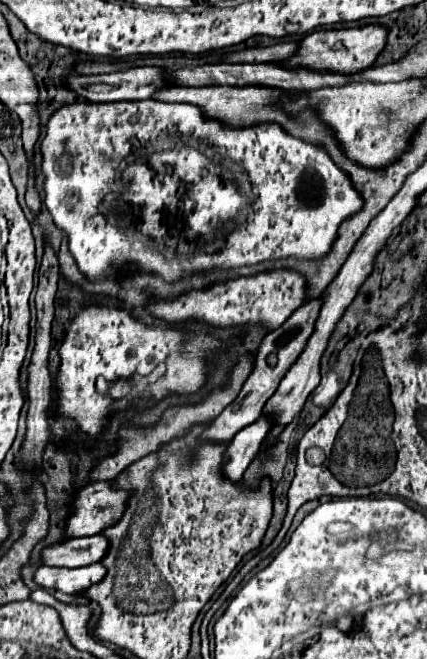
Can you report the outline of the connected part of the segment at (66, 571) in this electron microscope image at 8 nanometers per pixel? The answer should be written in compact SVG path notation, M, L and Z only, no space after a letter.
M101 563L87 565L87 567L47 567L39 565L35 569L35 583L45 589L57 589L63 593L79 593L93 583L99 583L105 575L105 567Z

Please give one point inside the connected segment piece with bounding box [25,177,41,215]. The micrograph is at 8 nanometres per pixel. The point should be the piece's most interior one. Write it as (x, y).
(32, 198)

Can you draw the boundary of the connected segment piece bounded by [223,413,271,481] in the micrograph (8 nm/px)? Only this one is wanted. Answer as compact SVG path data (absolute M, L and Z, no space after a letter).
M263 413L255 423L243 427L243 431L239 431L239 435L235 435L235 439L229 443L223 473L231 481L239 481L243 477L243 471L261 451L267 431L271 431L271 419L267 419L267 413Z

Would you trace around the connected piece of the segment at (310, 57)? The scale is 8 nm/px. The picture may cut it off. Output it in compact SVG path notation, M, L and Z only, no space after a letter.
M371 23L363 27L347 27L347 29L319 29L309 33L301 45L295 57L283 61L287 67L311 67L319 71L341 71L341 73L355 73L361 69L367 69L375 63L379 53L383 51L383 43L387 43L387 27Z

